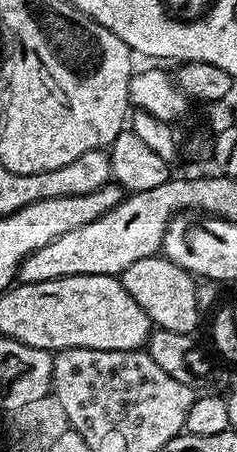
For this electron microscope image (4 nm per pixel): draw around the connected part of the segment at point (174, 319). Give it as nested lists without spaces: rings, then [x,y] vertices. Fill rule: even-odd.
[[[156,256],[137,260],[137,264],[129,264],[121,276],[125,292],[145,308],[145,316],[156,327],[169,332],[196,333],[199,326],[199,294],[195,291],[196,279],[185,268],[173,264],[167,258]]]

